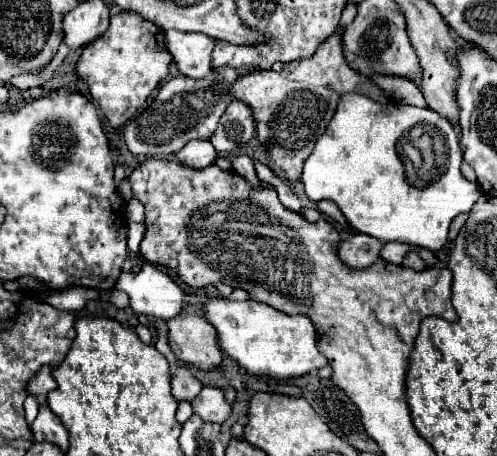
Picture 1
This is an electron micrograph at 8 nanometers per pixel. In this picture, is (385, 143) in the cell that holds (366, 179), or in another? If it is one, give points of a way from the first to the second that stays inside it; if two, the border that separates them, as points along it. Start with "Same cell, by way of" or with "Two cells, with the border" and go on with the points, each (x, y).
Same cell, by way of (370, 170)

